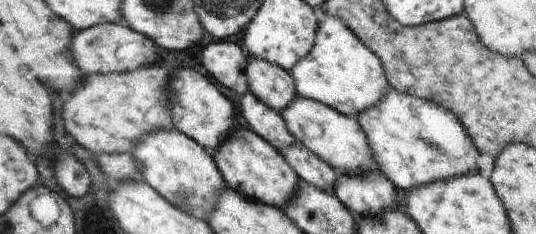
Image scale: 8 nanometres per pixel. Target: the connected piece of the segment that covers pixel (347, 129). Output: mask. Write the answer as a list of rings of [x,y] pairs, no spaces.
[[[299,95],[280,116],[296,141],[327,162],[339,175],[363,176],[368,172],[379,171],[372,156],[372,149],[368,145],[368,137],[356,118],[348,118],[324,103]]]

